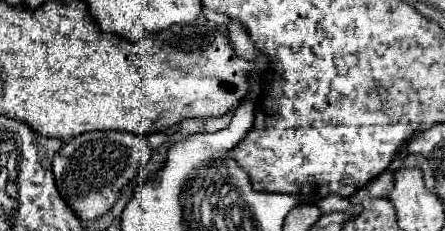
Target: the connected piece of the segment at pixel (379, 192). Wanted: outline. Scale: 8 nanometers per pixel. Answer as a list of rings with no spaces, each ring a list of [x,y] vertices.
[[[385,171],[385,173],[377,175],[373,181],[369,181],[369,183],[365,185],[365,191],[367,191],[373,199],[387,197],[387,195],[393,191],[393,181],[395,181],[395,173],[393,173],[393,171]]]

